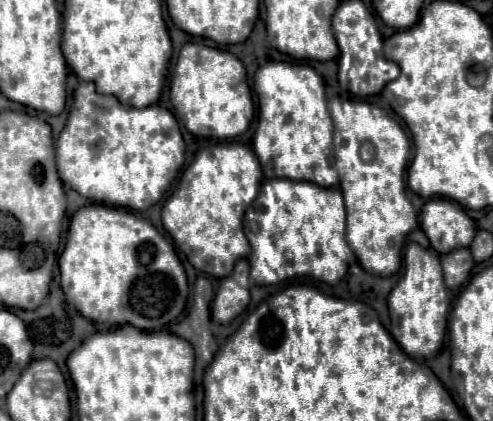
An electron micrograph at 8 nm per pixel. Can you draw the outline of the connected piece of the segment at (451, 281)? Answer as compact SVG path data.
M459 248L455 252L449 252L441 256L441 266L443 266L443 276L447 288L457 288L469 280L471 268L473 268L473 258L467 248Z

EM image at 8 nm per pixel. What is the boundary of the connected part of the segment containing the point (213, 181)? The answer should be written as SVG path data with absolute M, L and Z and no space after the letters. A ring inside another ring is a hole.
M213 144L195 154L195 162L187 166L161 212L165 230L195 268L213 278L225 278L233 272L235 262L249 254L243 216L259 194L261 180L259 160L255 160L253 148L245 144Z

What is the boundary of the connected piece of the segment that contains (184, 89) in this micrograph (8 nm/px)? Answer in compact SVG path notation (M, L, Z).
M195 42L185 44L179 52L171 80L171 104L177 120L199 138L239 136L249 128L255 114L245 66L231 52Z

